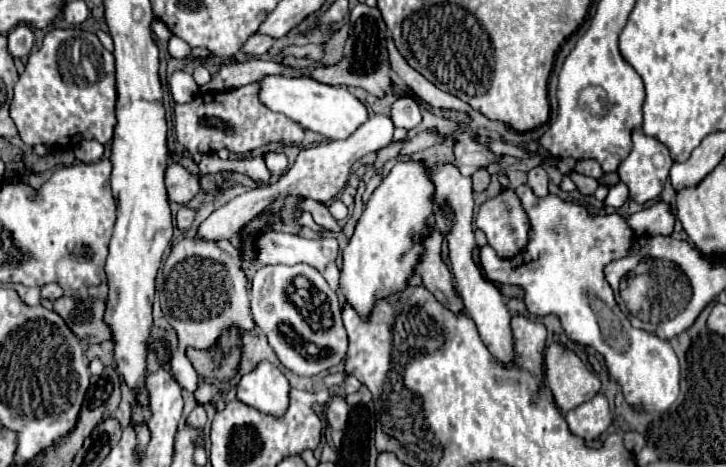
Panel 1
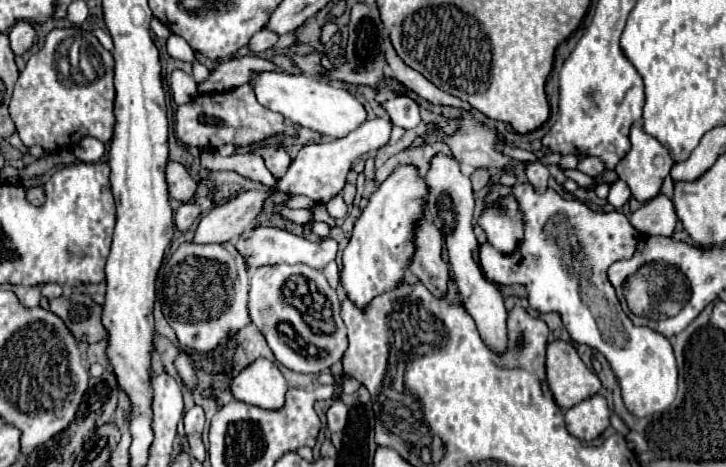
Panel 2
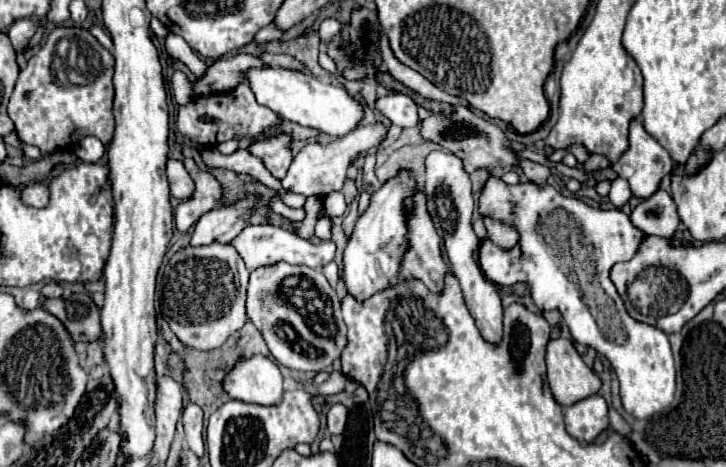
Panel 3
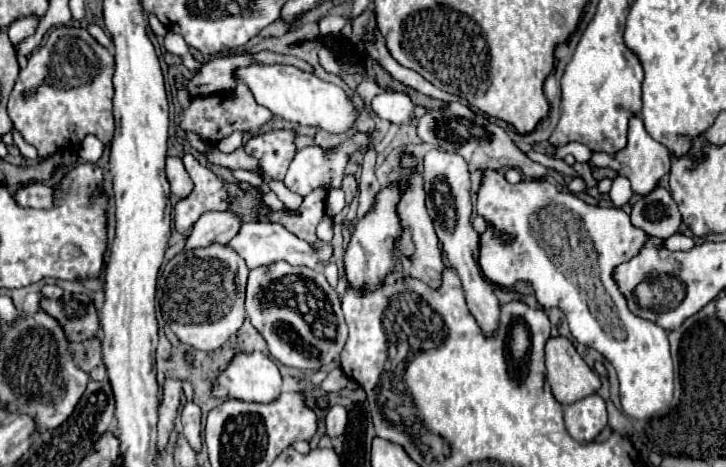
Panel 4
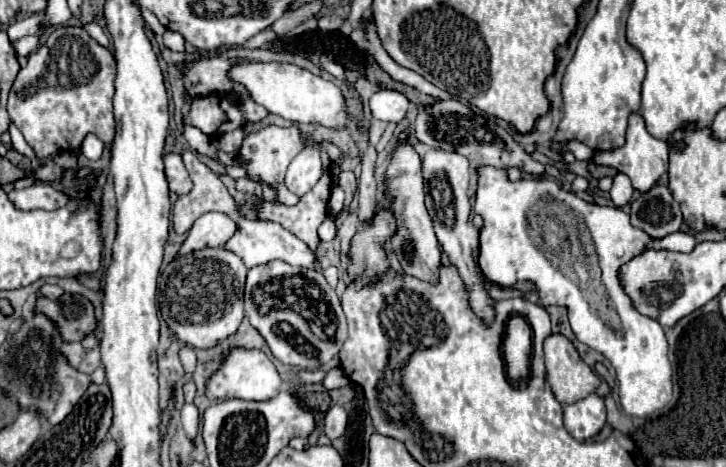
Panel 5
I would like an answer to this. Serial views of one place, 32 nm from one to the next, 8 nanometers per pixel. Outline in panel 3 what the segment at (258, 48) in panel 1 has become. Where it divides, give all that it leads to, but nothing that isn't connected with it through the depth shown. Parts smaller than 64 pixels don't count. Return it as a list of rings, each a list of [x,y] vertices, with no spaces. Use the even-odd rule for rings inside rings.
[[[266,26],[266,28],[262,28],[262,30],[254,36],[254,42],[256,42],[260,48],[264,48],[266,44],[280,40],[280,36],[282,36],[282,32],[280,32],[276,26]]]

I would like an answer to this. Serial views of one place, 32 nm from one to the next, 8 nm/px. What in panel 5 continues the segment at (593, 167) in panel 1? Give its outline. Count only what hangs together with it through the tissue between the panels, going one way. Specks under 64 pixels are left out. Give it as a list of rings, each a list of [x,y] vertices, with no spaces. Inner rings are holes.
[[[632,114],[628,118],[628,132],[626,132],[626,144],[614,152],[594,152],[592,162],[600,164],[600,166],[612,166],[618,172],[626,174],[632,180],[634,190],[638,192],[648,192],[648,188],[652,188],[656,184],[656,180],[668,170],[668,144],[662,140],[656,140],[654,136],[648,134],[644,120],[640,114]]]

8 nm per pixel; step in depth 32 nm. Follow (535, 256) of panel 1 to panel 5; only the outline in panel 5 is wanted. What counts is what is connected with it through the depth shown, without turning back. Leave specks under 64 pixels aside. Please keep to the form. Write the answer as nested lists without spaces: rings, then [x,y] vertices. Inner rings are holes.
[[[492,166],[478,168],[478,192],[474,210],[484,218],[478,264],[486,280],[498,286],[512,286],[518,280],[530,280],[534,282],[540,304],[544,308],[564,306],[568,310],[570,328],[578,342],[602,352],[616,368],[620,382],[620,404],[628,416],[652,417],[652,412],[664,408],[672,398],[672,366],[668,360],[668,342],[662,326],[656,320],[642,316],[632,308],[630,298],[618,282],[618,268],[646,248],[692,252],[696,238],[684,232],[674,232],[666,238],[652,240],[646,232],[634,228],[630,224],[630,216],[620,208],[588,204],[546,178],[522,178],[518,182],[510,182],[506,170]]]

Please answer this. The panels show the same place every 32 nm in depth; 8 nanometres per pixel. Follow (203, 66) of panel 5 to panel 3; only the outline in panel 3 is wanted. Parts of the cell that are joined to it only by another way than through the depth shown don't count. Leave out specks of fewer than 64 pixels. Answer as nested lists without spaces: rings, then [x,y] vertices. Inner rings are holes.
[[[234,54],[220,58],[212,66],[208,66],[204,78],[194,82],[194,92],[196,96],[230,92],[232,88],[244,82],[244,72],[248,68],[264,68],[264,66],[266,64],[258,56],[250,56],[250,54]]]

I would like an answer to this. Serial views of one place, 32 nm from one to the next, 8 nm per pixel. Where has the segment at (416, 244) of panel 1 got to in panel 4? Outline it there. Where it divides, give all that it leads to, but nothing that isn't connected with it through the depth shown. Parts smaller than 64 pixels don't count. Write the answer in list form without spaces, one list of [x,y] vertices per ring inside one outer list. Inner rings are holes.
[[[396,182],[382,188],[376,198],[370,212],[356,222],[356,228],[352,232],[352,238],[344,252],[344,272],[348,286],[356,292],[372,292],[384,284],[384,278],[394,272],[396,264],[396,242],[400,240],[402,224],[398,218],[398,202],[400,202],[400,188]]]

